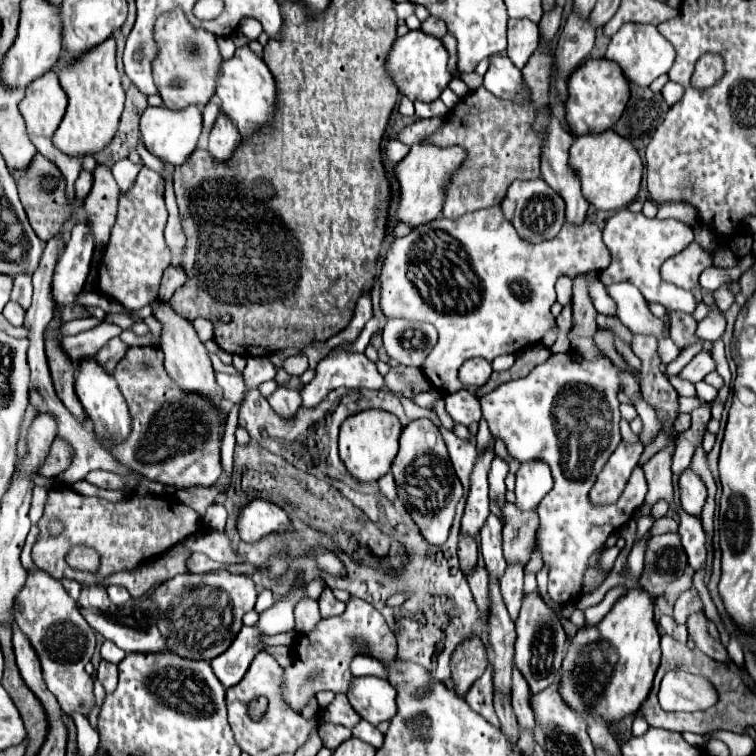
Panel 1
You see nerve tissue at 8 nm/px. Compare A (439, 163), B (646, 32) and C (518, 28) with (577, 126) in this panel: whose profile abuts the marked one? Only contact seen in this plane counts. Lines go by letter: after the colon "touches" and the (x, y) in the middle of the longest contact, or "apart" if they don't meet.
A: apart
B: touches (618, 67)
C: apart

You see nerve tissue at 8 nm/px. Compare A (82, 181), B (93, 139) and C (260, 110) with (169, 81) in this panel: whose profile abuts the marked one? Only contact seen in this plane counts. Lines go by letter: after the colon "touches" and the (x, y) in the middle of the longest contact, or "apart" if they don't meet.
A: apart
B: apart
C: touches (216, 77)

